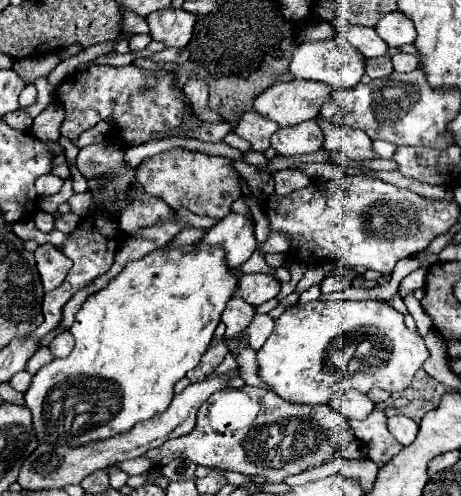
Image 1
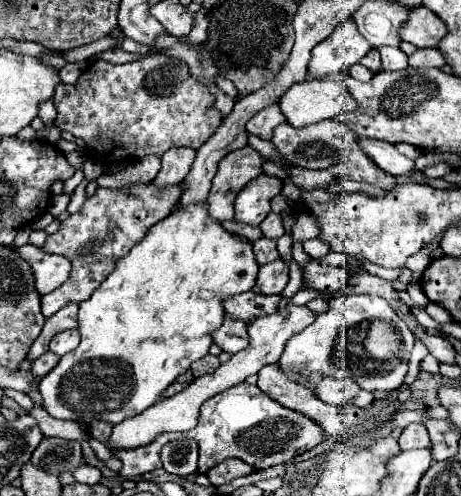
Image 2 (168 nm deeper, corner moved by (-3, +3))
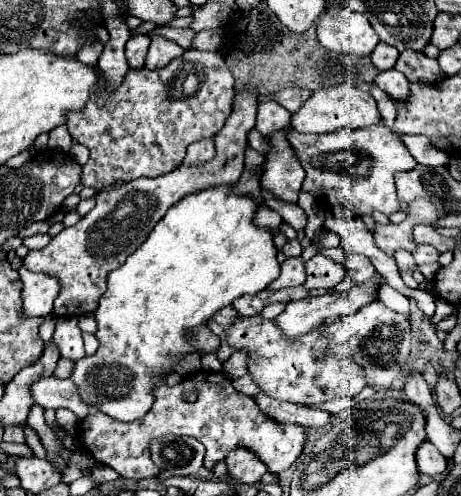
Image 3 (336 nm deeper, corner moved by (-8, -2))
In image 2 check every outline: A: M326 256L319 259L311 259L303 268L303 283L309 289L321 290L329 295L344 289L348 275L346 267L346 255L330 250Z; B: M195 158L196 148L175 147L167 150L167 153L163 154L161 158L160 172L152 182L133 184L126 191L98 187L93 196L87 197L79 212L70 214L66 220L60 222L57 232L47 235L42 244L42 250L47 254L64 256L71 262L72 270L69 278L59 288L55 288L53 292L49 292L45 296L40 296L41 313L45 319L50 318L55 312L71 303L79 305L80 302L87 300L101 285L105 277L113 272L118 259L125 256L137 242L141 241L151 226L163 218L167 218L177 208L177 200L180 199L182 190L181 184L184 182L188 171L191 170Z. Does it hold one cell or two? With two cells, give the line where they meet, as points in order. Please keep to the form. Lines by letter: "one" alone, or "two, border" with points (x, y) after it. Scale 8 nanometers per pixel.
A: two, border (319, 262), (328, 265), (338, 265), (344, 268)
B: two, border (154, 179), (162, 186), (167, 184), (180, 185)

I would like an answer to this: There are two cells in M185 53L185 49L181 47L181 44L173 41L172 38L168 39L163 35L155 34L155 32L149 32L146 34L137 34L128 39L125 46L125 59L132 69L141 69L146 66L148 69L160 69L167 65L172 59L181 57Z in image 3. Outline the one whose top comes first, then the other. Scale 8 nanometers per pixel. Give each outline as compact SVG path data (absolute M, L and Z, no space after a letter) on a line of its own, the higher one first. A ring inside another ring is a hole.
M149 32L147 37L149 38L149 49L145 59L145 66L148 69L160 69L172 59L181 57L185 53L185 49L181 47L181 44L173 41L172 38L168 39L163 35L155 34L155 32Z
M137 34L128 39L125 46L125 59L132 69L145 66L145 59L149 49L149 38L146 34Z

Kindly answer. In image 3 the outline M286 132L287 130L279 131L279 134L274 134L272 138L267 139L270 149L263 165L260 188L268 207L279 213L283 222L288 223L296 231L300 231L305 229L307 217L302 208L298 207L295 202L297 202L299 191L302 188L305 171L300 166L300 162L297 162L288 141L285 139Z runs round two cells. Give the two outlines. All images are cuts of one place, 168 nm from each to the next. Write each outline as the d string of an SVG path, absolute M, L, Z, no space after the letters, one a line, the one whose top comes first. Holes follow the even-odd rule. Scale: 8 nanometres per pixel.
M287 130L279 131L279 134L267 139L270 149L263 165L260 188L276 199L295 203L302 188L305 171L285 139L286 132Z
M261 190L262 197L265 199L270 209L276 211L282 216L282 220L288 223L290 227L293 227L296 231L305 229L307 217L301 207L298 207L296 203L281 201L281 199L276 199L272 194Z

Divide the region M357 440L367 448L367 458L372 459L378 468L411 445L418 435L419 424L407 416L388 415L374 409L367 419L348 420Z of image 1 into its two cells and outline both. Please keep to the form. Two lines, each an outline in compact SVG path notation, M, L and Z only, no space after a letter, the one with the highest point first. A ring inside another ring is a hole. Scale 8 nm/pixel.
M374 409L367 419L348 420L357 440L367 448L367 458L372 459L378 468L384 467L388 461L404 450L404 445L389 433L387 428L388 413Z
M388 415L387 428L389 433L398 440L398 443L407 446L416 439L419 424L407 416Z

